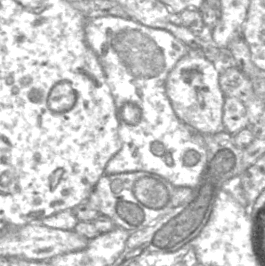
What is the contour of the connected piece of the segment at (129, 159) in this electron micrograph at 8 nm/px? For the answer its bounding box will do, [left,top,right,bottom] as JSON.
[85,16,207,189]

